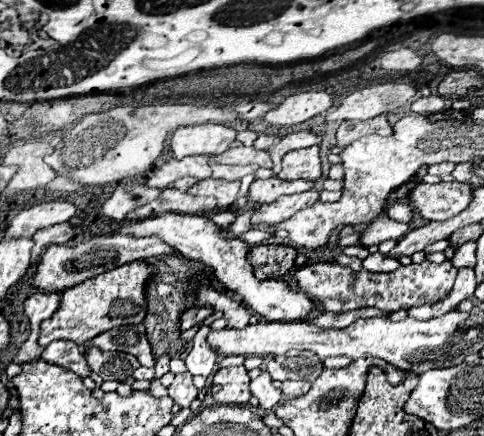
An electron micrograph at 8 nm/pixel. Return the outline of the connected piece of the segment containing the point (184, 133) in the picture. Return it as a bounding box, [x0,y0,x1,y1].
[171,122,237,158]

